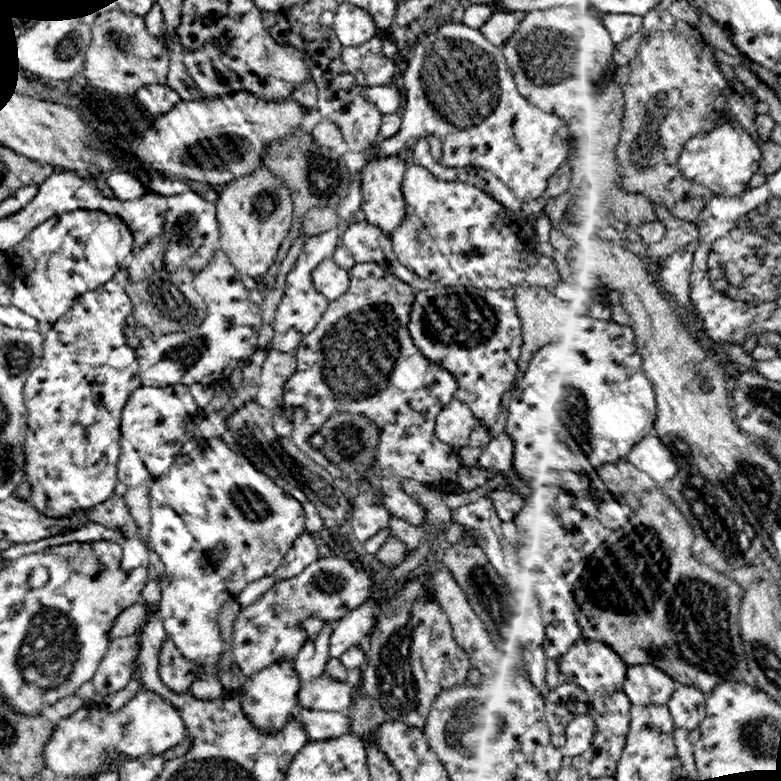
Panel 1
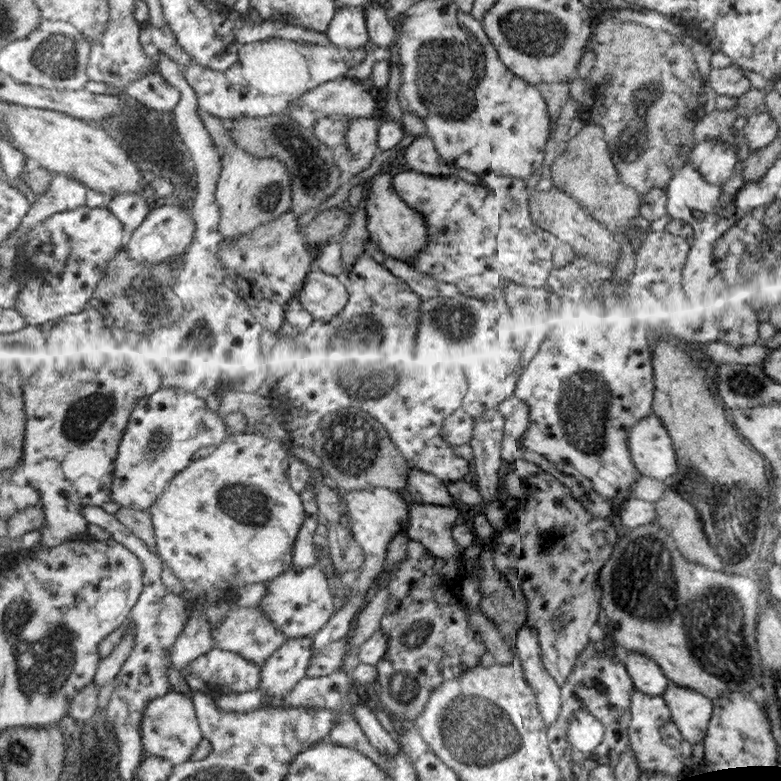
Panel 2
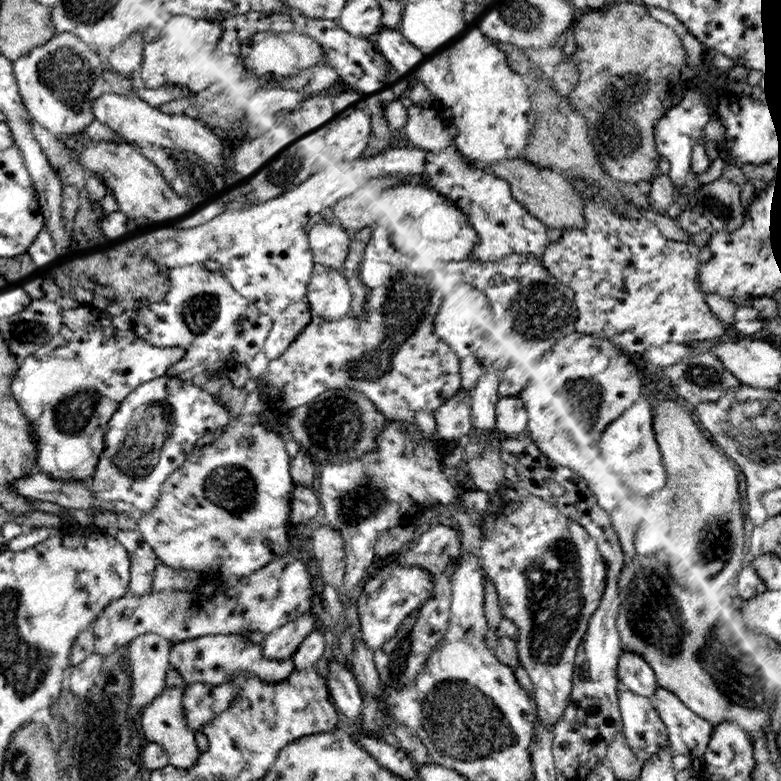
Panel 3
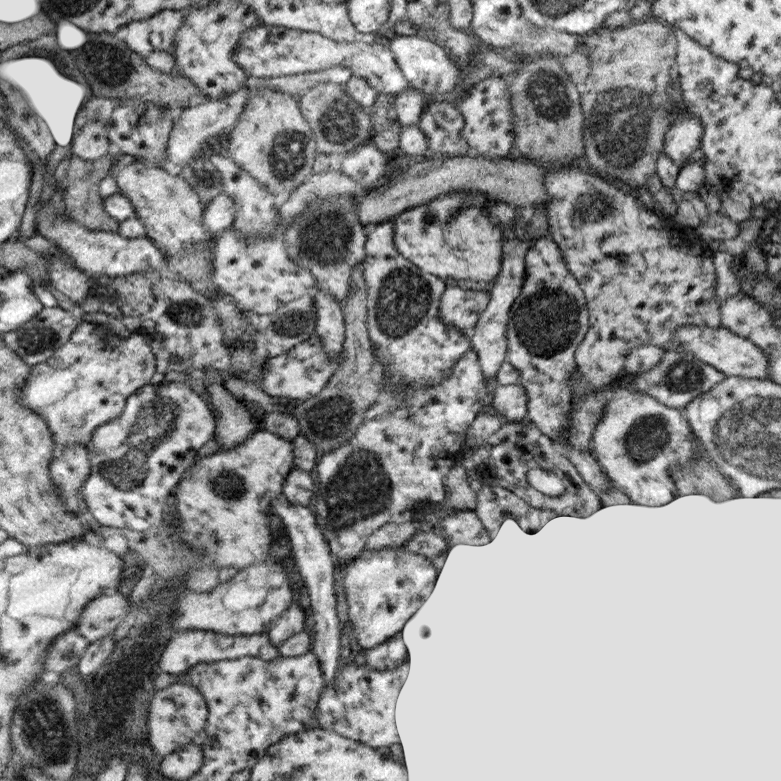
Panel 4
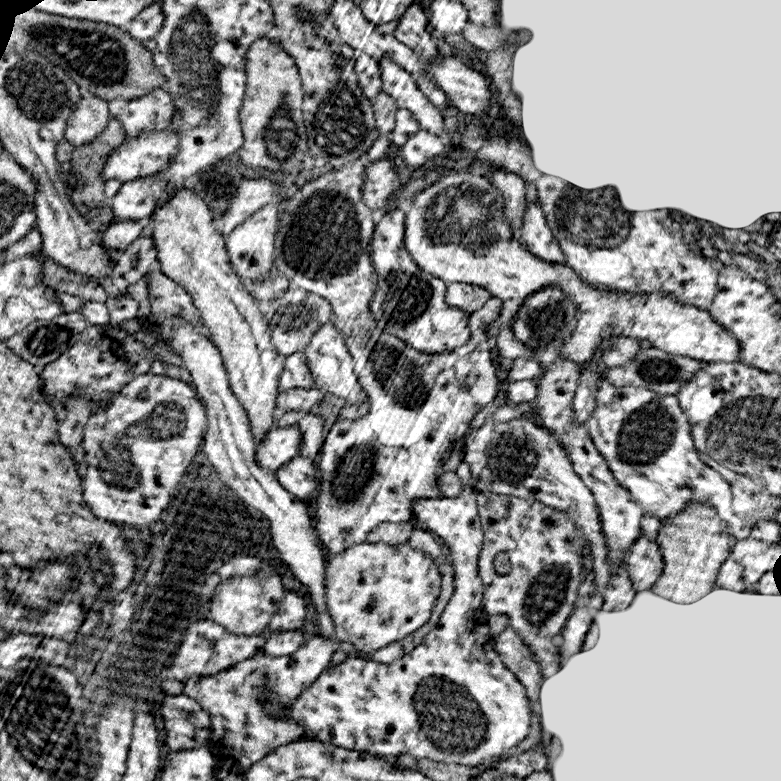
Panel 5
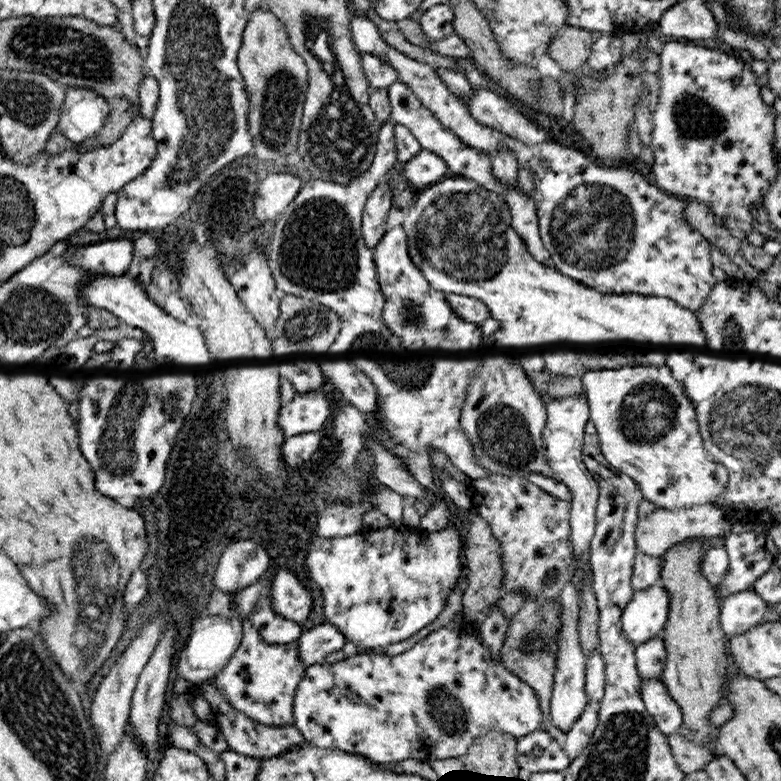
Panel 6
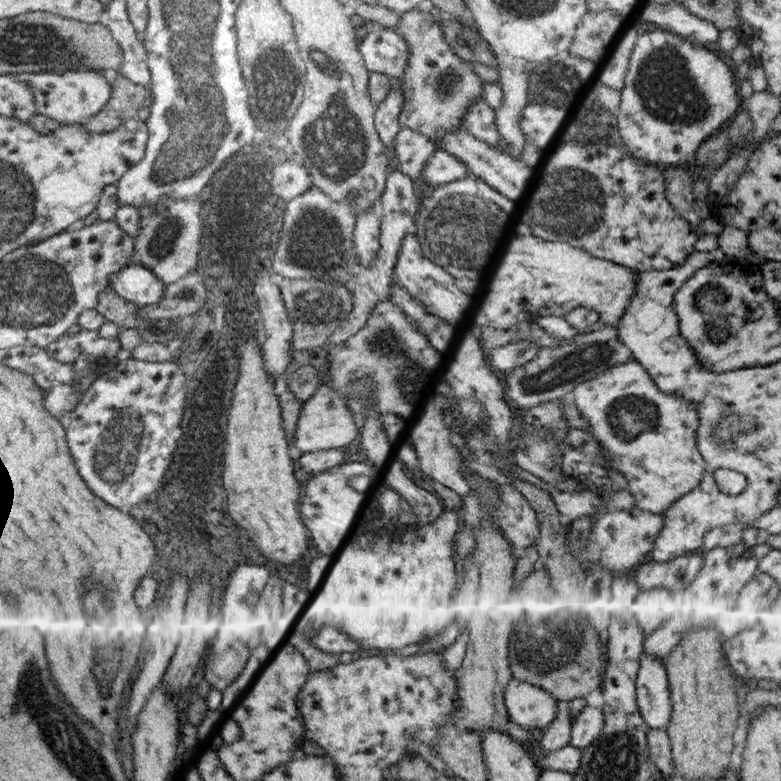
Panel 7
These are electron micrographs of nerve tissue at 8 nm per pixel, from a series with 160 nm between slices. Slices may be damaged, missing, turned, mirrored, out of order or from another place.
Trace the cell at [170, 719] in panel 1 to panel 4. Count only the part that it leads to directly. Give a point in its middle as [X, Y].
[181, 765]

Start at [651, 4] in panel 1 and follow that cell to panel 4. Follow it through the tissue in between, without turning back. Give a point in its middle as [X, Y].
[777, 19]

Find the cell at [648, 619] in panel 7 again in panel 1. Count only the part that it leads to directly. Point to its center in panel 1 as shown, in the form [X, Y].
[645, 685]

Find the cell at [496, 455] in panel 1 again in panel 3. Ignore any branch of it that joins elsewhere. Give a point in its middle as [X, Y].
[511, 415]

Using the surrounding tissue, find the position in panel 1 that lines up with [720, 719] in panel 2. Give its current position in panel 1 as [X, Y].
[715, 724]

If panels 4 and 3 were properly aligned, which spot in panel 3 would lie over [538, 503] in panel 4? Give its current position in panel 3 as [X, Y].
[541, 506]

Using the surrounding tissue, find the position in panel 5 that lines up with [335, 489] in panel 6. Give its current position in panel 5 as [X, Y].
[335, 503]

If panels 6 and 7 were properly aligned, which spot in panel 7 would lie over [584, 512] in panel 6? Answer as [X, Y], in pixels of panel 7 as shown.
[570, 516]

